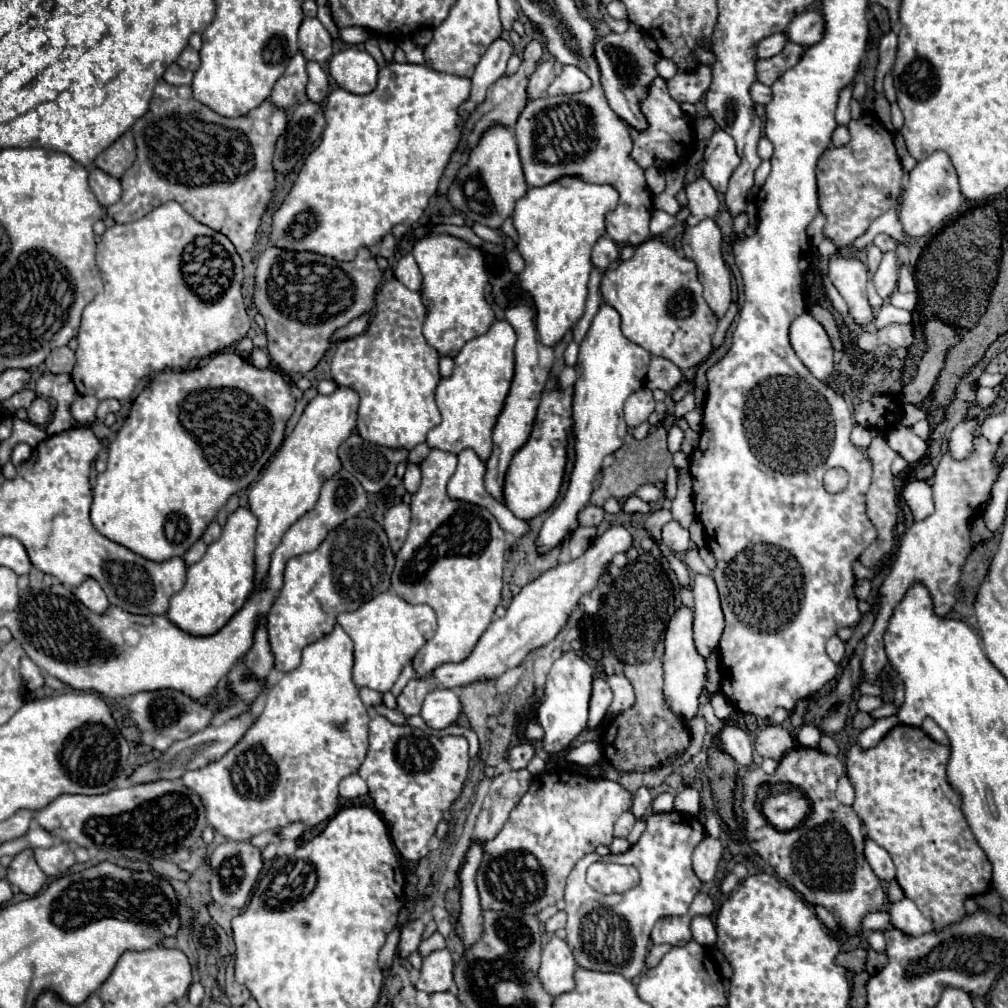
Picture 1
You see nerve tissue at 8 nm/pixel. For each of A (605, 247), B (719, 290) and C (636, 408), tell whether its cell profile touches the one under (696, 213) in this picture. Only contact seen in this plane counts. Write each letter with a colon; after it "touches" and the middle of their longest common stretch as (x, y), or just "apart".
A: apart
B: touches (700, 221)
C: apart

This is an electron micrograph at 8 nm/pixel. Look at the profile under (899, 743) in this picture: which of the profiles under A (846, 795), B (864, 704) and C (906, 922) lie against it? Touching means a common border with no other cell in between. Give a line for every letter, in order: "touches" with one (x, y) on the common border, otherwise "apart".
A: touches (852, 787)
B: apart
C: touches (921, 911)

